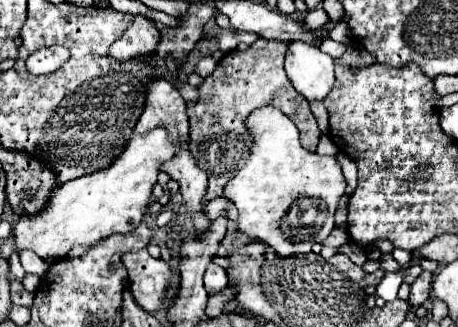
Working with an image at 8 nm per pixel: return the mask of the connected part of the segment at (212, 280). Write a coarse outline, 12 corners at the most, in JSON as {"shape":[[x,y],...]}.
{"shape":[[209,264],[205,270],[205,290],[221,292],[227,274],[221,266]]}

